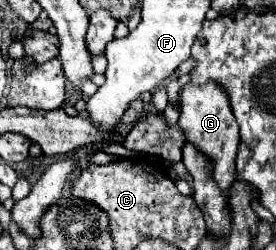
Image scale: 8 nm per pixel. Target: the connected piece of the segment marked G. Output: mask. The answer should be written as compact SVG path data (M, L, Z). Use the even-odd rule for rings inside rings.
M209 81L209 85L185 83L183 91L179 93L179 105L181 105L179 125L183 127L187 141L201 149L213 161L215 165L213 179L223 191L227 191L235 181L235 157L239 147L239 127L231 113L227 93L223 93L223 89L215 85L215 81Z

